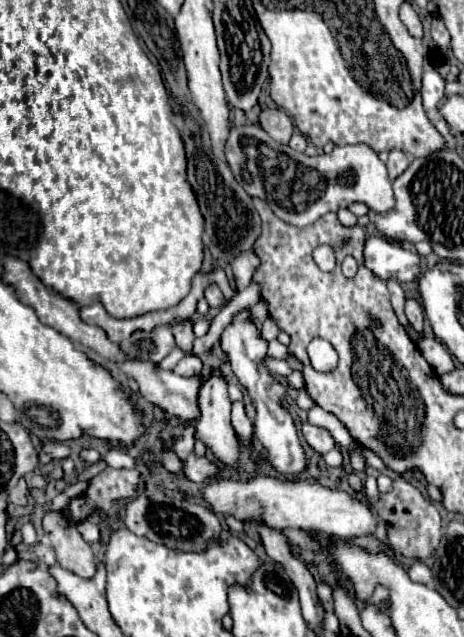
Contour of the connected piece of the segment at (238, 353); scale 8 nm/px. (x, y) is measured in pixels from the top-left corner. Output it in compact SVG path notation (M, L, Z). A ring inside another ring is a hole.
M247 309L239 311L233 317L233 323L223 331L221 347L229 355L233 373L245 385L245 389L249 391L249 397L251 397L251 401L253 401L253 405L257 409L255 433L257 433L259 441L263 443L263 447L267 449L269 461L273 463L273 467L279 473L297 475L299 471L305 469L305 453L301 449L295 423L293 423L291 415L287 413L287 409L281 405L281 395L287 391L287 387L277 383L273 379L273 375L263 367L263 357L267 355L267 341L261 339L255 323L249 319L249 311Z

